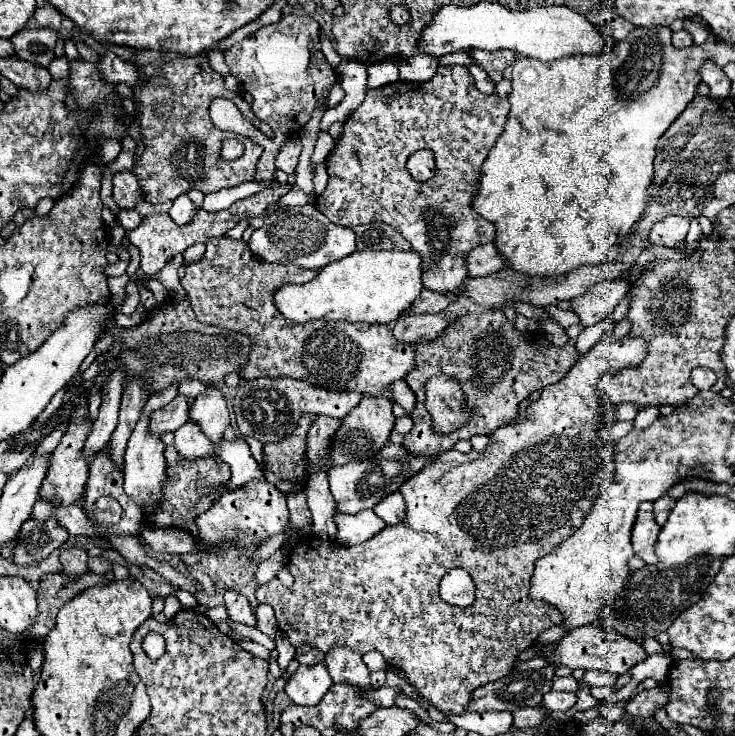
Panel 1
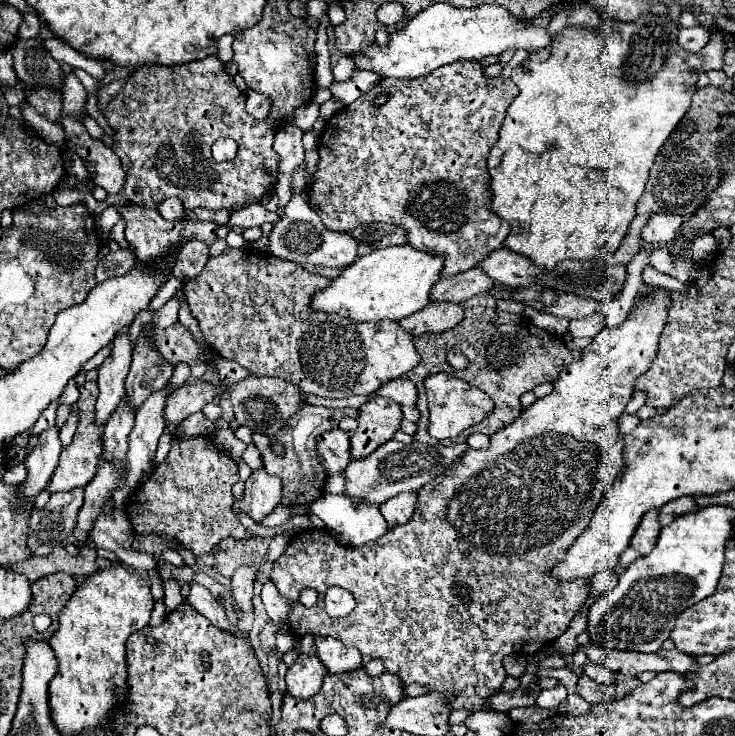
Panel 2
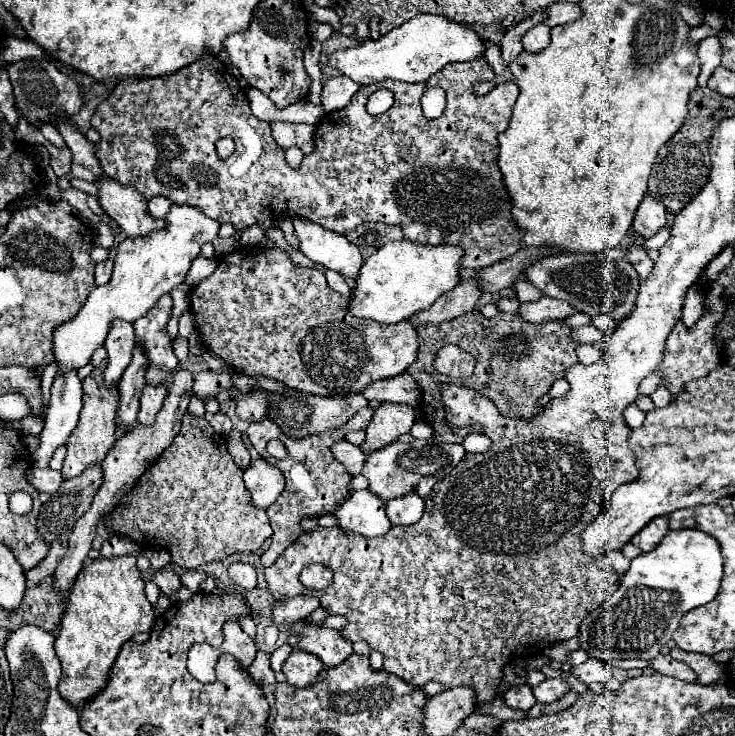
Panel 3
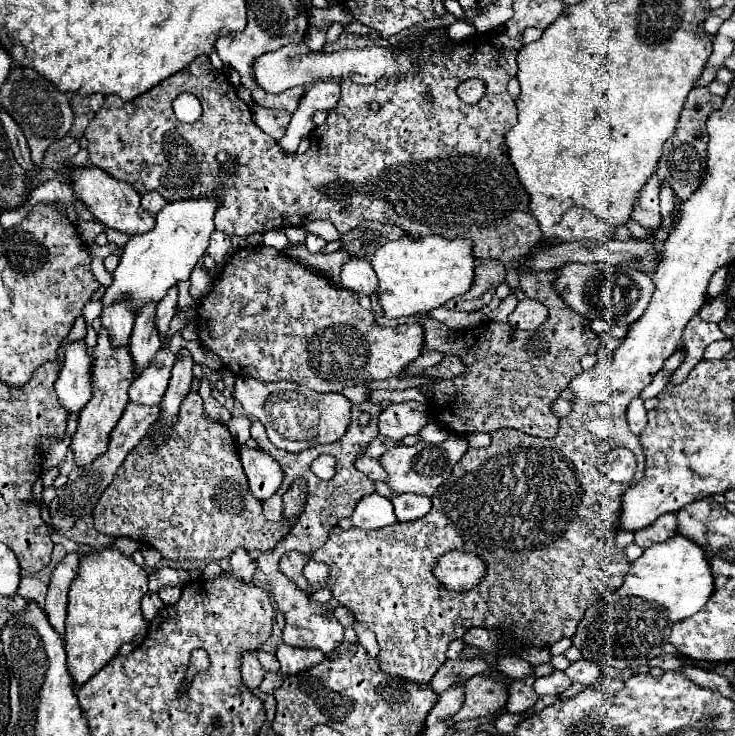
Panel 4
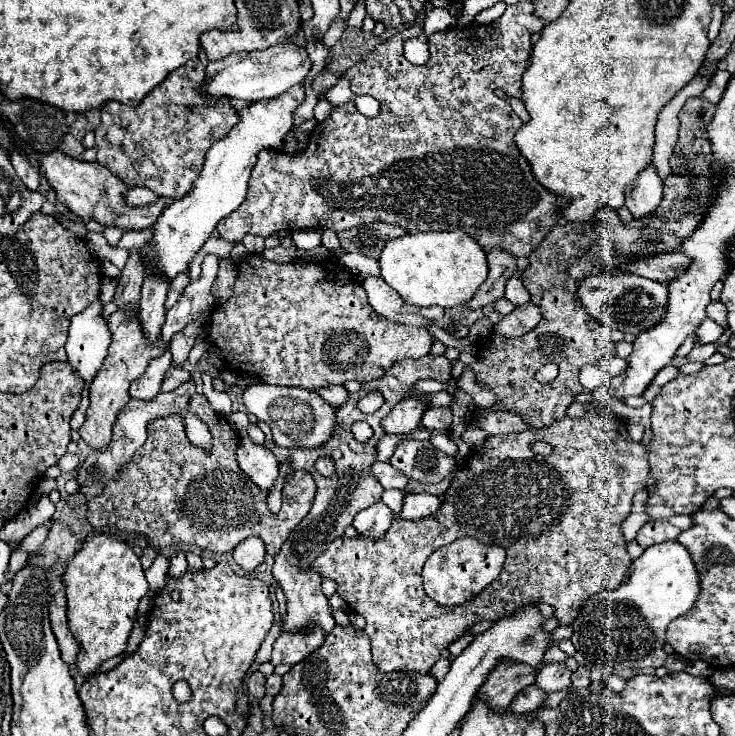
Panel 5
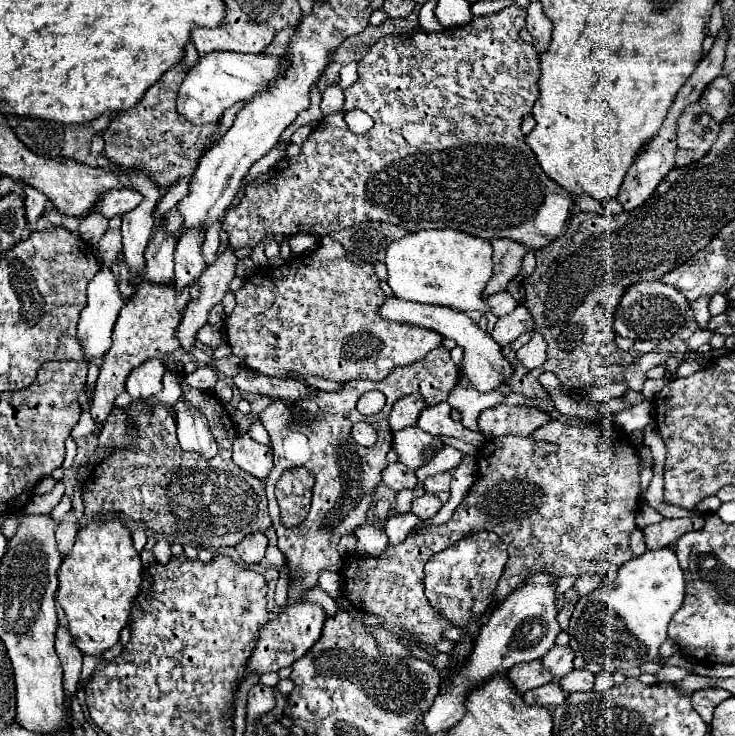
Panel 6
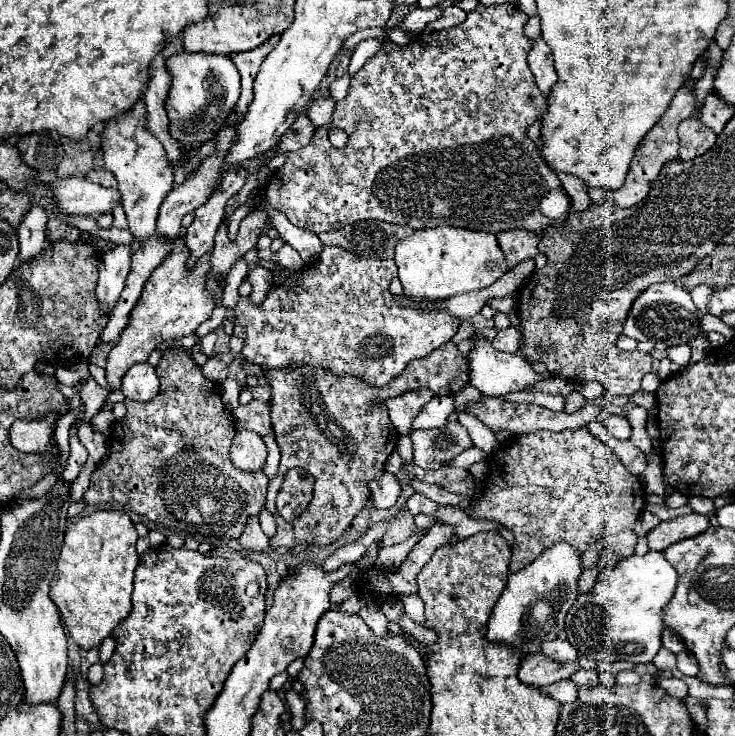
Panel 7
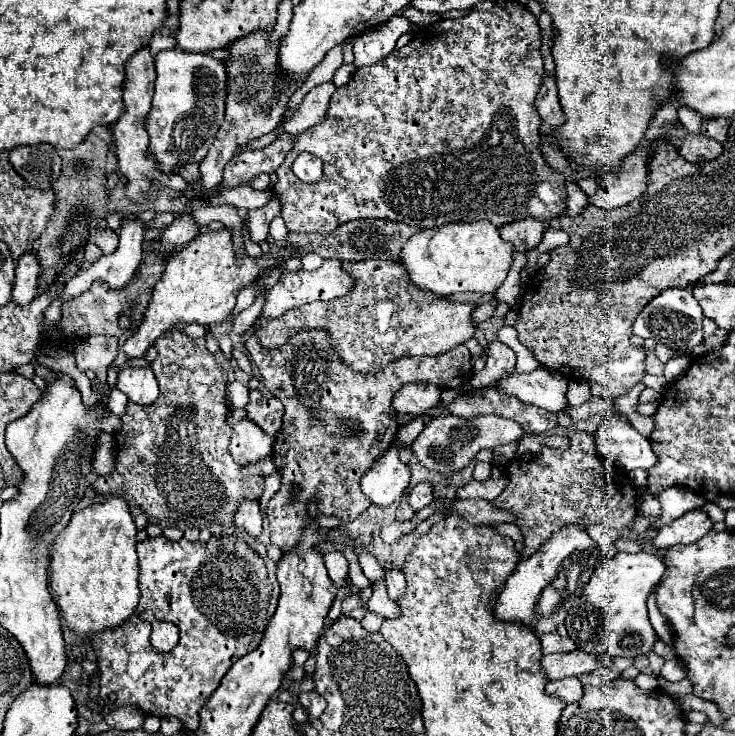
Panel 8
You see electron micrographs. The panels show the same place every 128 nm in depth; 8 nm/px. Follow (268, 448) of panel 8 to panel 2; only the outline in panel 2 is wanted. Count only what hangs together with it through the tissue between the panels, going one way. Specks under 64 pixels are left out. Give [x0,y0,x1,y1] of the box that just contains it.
[234,468,282,522]

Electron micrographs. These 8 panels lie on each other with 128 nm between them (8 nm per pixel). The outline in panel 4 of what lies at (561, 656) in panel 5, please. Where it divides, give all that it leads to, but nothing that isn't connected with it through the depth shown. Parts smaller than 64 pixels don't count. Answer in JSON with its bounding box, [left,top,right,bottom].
[506,674,538,712]

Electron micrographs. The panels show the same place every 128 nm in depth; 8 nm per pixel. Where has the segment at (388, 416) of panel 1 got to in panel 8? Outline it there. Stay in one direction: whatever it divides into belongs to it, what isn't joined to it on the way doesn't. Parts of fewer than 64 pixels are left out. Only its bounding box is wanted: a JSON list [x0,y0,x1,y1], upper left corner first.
[394,382,440,416]

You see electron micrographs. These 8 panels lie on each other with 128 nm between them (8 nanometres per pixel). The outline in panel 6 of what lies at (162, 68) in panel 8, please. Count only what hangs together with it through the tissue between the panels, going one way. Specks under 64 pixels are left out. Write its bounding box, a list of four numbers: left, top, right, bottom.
[176,52,284,124]

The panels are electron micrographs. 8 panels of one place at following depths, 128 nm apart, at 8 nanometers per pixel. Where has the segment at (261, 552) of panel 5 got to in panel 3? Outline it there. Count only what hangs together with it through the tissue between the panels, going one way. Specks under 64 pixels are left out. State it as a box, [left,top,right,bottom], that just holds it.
[228,562,256,588]

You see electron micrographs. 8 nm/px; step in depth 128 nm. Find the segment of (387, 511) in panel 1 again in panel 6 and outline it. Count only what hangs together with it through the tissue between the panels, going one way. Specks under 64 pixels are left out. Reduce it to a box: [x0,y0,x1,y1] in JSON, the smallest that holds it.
[412,494,442,520]

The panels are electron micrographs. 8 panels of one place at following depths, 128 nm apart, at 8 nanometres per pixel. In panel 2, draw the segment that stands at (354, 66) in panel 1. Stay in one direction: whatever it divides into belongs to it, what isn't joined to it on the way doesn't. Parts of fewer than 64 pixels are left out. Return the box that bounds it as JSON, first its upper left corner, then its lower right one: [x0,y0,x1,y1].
[290,56,354,130]

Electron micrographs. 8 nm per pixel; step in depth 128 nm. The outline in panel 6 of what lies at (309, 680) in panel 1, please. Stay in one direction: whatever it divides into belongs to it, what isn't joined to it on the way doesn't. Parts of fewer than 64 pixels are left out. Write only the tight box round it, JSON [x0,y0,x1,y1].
[248,600,326,674]

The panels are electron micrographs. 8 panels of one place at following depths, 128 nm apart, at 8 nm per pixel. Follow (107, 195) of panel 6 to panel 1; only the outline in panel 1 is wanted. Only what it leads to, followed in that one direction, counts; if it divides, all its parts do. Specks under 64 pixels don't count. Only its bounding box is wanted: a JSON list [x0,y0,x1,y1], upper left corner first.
[168,194,198,224]

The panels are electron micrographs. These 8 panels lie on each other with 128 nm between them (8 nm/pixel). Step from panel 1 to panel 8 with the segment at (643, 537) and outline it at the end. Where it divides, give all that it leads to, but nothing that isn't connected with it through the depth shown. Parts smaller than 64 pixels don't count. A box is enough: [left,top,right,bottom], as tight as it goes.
[652,510,712,548]

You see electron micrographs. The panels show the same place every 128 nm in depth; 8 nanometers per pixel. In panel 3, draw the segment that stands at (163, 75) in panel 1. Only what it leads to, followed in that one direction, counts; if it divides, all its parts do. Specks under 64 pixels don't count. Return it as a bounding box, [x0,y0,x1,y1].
[92,56,524,270]

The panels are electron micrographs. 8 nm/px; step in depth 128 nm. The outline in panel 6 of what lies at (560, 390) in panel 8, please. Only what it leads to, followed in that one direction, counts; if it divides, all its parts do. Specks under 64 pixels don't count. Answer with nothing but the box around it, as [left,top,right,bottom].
[380,298,514,392]

